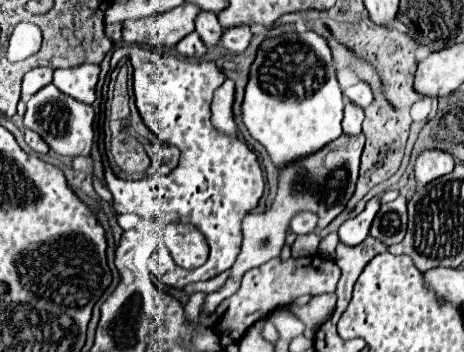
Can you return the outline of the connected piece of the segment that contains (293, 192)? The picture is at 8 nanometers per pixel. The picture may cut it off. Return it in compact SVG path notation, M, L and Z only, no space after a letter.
M343 134L331 146L317 152L317 156L309 156L309 160L303 160L303 164L295 164L293 168L285 168L285 172L279 172L279 190L277 190L271 210L267 210L265 214L247 214L245 216L241 254L237 256L235 264L231 266L231 274L229 274L227 282L217 292L211 292L205 296L203 306L201 306L203 314L213 314L225 298L235 294L239 290L241 278L247 270L257 268L257 266L265 264L267 260L279 256L283 242L285 242L285 234L289 230L289 220L297 212L303 212L303 210L315 212L319 216L317 228L325 228L327 224L331 224L331 220L335 220L335 216L339 216L343 212L345 204L349 202L349 198L353 196L353 190L355 190L363 144L365 144L363 134L359 134L359 136Z

